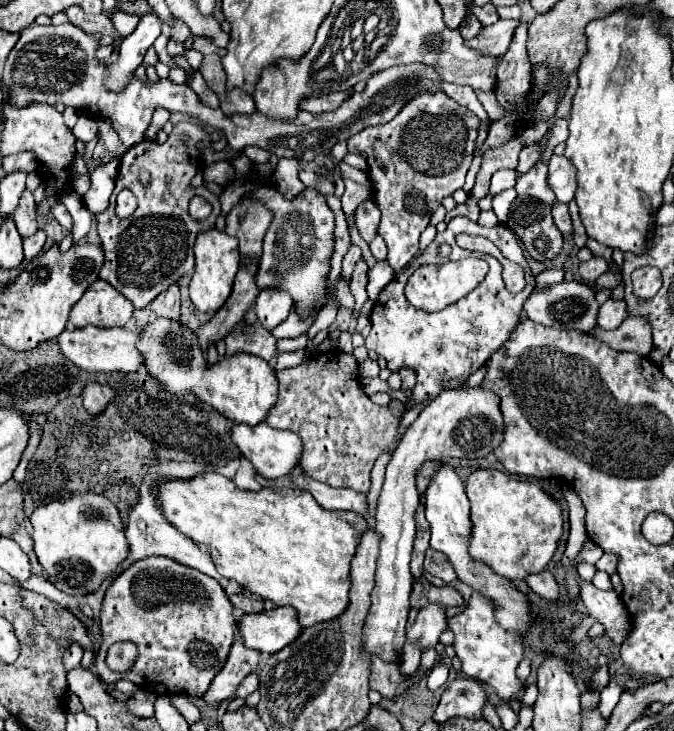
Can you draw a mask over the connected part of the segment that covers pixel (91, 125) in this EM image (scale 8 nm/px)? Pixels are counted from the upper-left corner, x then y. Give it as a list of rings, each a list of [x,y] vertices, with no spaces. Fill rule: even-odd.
[[[82,112],[76,122],[76,140],[90,142],[96,138],[96,116]]]

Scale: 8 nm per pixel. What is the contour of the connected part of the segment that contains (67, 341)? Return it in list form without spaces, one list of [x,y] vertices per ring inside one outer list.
[[[76,328],[74,332],[64,330],[60,334],[60,350],[68,360],[78,364],[78,368],[84,368],[88,372],[136,372],[140,366],[144,366],[144,356],[136,348],[136,342],[140,338],[140,332],[132,332],[126,328]]]

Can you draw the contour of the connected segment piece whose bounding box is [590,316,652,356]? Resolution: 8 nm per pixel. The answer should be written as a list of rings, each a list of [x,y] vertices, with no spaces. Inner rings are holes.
[[[628,316],[618,328],[608,332],[598,332],[596,328],[590,332],[594,338],[606,342],[612,350],[620,352],[634,352],[640,356],[648,356],[652,350],[652,332],[648,324],[642,324],[640,318]]]

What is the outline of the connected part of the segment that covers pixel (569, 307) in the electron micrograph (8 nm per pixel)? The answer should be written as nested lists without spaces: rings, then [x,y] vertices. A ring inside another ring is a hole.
[[[560,282],[550,284],[542,292],[532,292],[524,302],[524,314],[528,320],[548,326],[548,328],[564,328],[564,330],[580,330],[590,332],[596,326],[598,304],[594,298],[594,290],[582,282]]]

